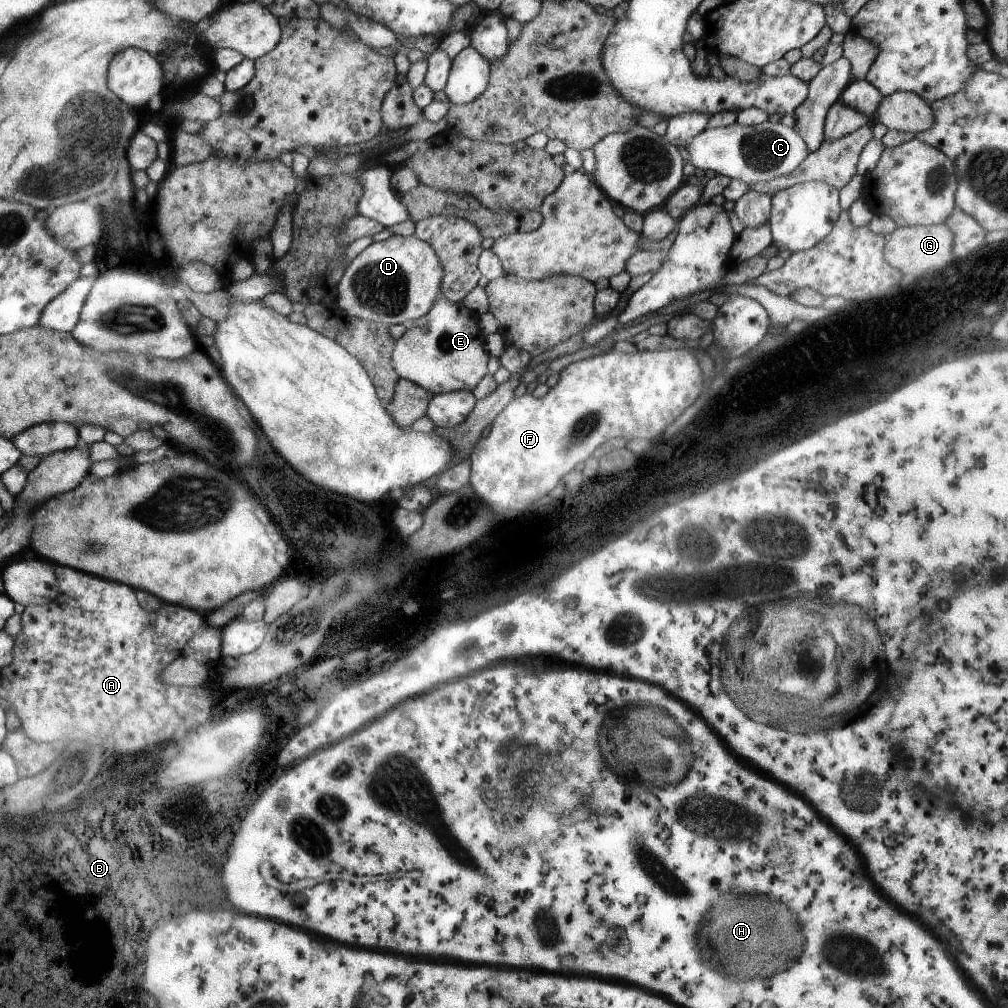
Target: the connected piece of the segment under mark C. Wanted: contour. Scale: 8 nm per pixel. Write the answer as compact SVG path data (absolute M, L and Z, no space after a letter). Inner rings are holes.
M763 121L756 125L739 126L735 122L724 127L703 129L685 147L694 168L711 170L716 175L737 179L752 185L791 172L809 152L805 141L793 128Z

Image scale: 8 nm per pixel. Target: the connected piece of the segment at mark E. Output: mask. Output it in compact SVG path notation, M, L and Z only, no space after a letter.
M439 298L396 340L392 365L399 379L405 379L432 395L449 391L472 391L486 374L488 354L482 348L485 335L478 327L478 317L450 300Z

